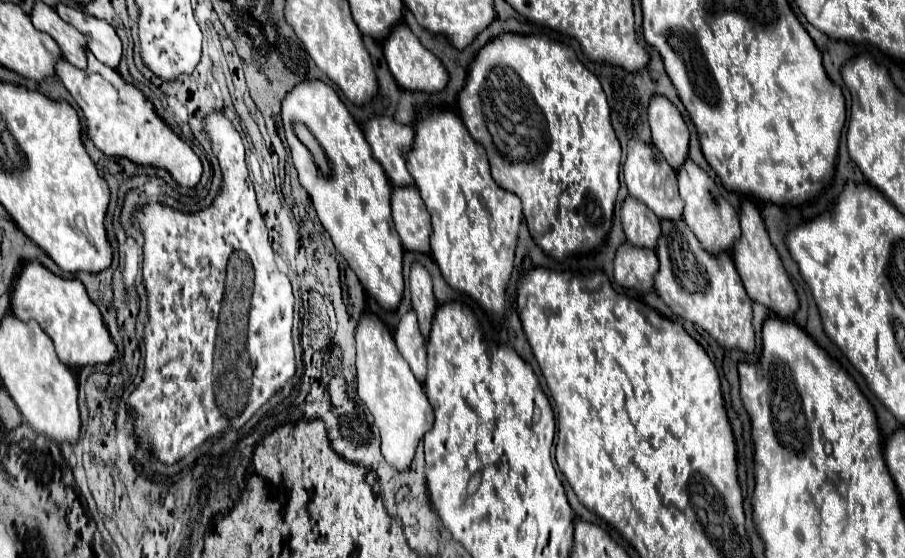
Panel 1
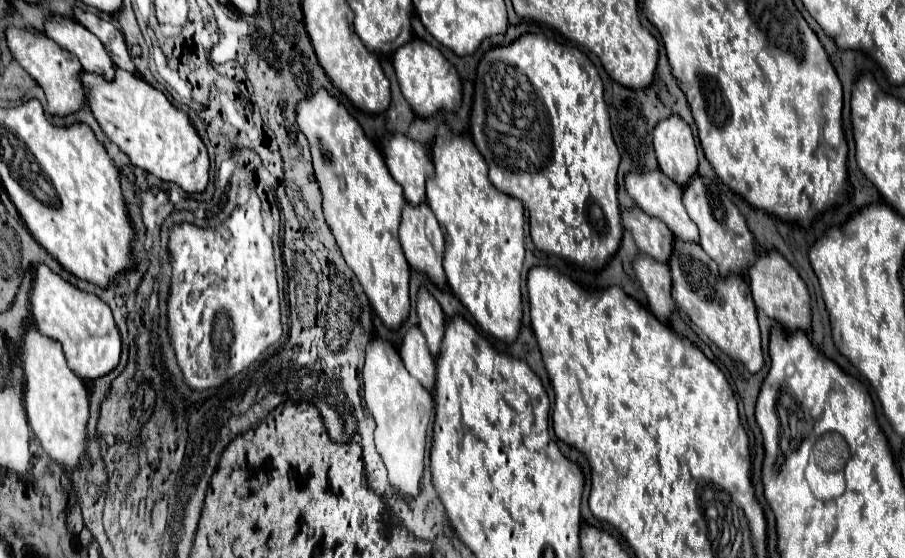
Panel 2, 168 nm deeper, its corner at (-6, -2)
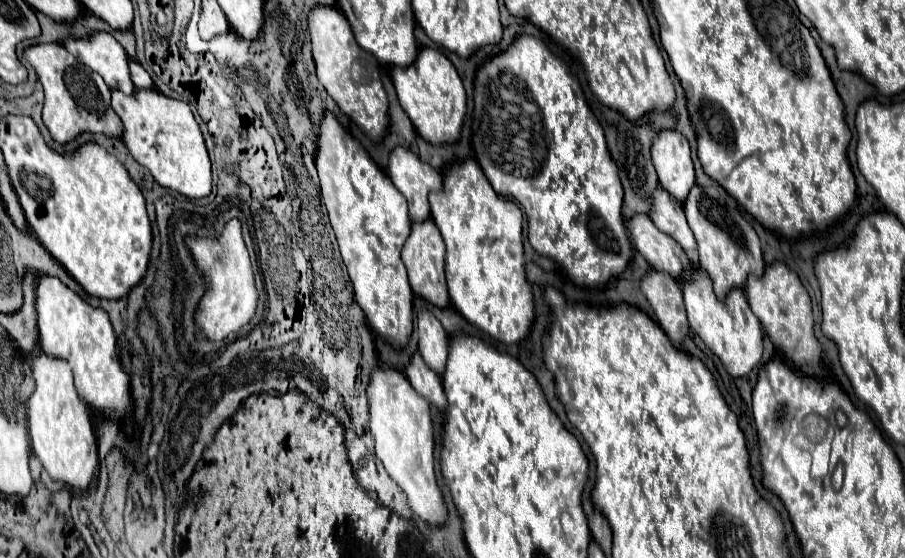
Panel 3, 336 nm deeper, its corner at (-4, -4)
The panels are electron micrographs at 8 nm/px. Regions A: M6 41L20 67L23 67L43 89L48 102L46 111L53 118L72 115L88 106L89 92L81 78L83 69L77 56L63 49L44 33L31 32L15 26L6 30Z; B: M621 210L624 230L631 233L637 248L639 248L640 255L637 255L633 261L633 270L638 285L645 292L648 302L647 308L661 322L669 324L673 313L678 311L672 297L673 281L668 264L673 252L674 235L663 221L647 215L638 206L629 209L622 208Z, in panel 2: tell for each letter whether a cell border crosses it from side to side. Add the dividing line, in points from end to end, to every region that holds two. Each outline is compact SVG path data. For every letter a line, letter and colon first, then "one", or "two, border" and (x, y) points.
A: one
B: two, border (640, 253), (646, 253), (656, 260), (667, 263)

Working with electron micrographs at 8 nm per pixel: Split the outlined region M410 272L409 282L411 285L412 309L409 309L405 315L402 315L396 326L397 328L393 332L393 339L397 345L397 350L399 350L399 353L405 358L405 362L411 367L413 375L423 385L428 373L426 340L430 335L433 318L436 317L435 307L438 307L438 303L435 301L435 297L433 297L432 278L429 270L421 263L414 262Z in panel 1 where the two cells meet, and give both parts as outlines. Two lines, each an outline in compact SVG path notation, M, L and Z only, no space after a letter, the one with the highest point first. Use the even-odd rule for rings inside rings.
M412 263L409 282L412 309L417 314L419 328L424 338L430 335L433 318L436 317L435 307L438 307L433 297L432 278L429 270L421 263Z
M409 309L405 315L402 315L396 327L393 339L397 350L411 367L417 381L423 385L428 373L427 339L421 333L414 309Z

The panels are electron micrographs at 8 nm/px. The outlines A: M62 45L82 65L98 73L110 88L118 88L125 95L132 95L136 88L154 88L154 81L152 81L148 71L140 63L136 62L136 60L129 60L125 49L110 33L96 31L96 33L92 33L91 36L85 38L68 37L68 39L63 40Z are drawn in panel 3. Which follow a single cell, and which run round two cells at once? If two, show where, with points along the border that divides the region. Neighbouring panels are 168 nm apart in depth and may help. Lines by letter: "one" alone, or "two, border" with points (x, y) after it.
A: two, border (130, 60), (127, 63), (129, 76), (136, 87)

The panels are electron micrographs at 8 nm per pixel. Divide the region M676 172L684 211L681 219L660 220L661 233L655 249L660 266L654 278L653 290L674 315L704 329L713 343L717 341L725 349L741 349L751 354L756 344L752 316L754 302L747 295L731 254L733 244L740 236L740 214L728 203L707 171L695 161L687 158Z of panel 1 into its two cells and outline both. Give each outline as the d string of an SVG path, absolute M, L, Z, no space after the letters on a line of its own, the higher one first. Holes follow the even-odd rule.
M687 158L676 172L678 190L684 201L683 220L689 225L693 234L697 236L703 249L713 255L724 251L731 253L733 244L740 236L740 214L738 214L738 210L728 203L715 181L695 161Z
M683 218L660 220L660 227L655 249L660 266L653 290L674 315L704 329L713 343L717 341L725 349L741 349L751 354L756 344L752 316L754 302L747 295L732 254L724 251L713 255L703 249Z

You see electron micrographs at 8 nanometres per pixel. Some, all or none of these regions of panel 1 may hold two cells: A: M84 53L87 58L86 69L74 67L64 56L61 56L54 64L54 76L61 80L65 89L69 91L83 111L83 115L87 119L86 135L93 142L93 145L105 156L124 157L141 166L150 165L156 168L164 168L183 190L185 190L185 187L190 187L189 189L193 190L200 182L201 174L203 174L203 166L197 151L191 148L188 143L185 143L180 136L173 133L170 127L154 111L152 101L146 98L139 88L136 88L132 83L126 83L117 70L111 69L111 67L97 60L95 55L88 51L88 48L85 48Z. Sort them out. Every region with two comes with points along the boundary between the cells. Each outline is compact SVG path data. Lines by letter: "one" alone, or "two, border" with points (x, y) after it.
A: one

